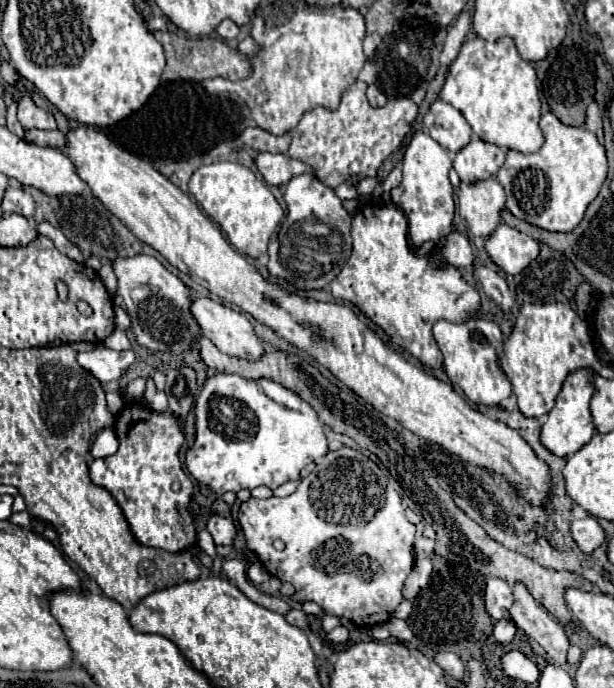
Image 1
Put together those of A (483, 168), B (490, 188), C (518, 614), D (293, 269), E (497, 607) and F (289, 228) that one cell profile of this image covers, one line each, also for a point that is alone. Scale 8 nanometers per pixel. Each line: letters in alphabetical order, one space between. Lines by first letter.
A
B
C
D F
E

